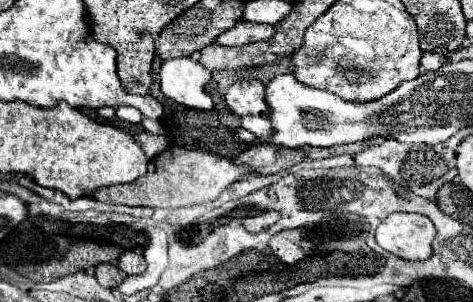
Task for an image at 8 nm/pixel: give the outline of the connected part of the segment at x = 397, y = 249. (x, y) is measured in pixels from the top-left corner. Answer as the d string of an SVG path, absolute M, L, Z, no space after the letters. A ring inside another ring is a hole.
M395 212L395 214L387 216L379 224L379 228L375 232L375 238L377 238L377 244L383 250L387 250L387 252L391 252L391 254L395 254L395 256L399 256L403 260L427 260L433 254L431 244L433 244L433 238L435 238L435 226L423 214Z

